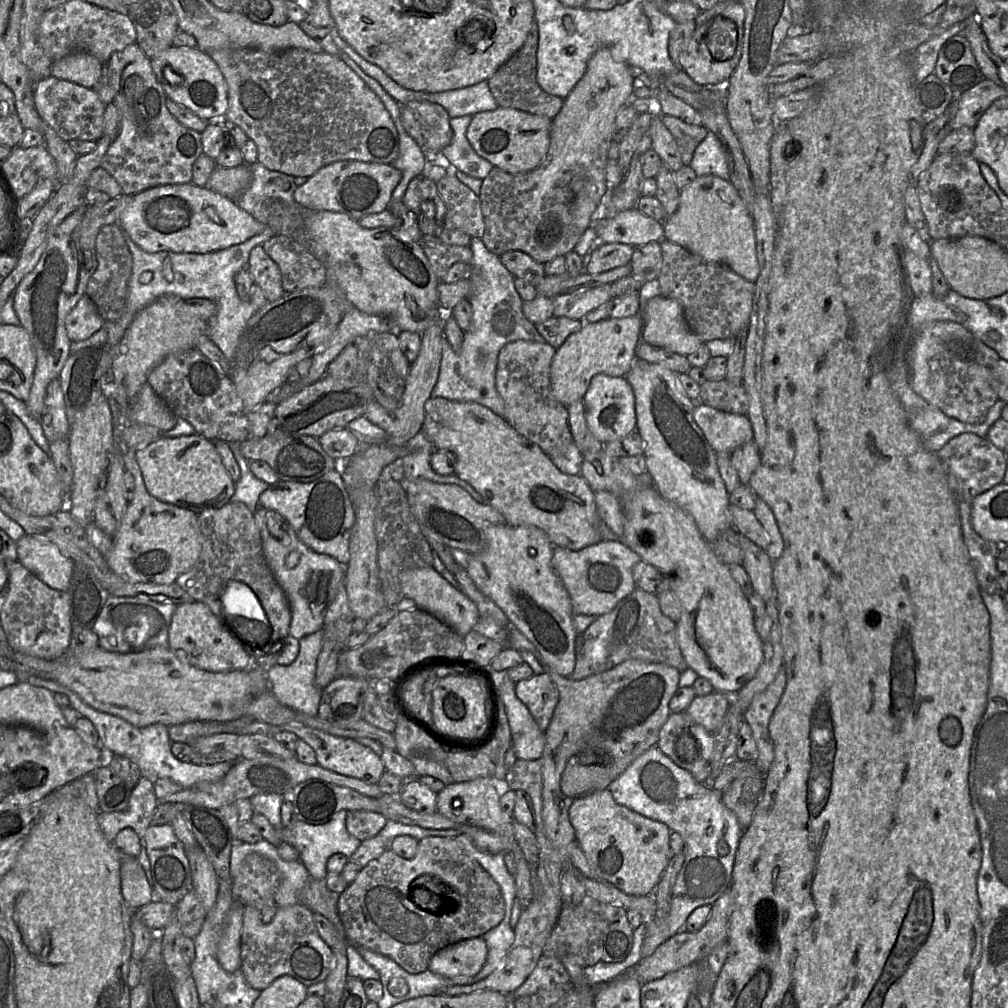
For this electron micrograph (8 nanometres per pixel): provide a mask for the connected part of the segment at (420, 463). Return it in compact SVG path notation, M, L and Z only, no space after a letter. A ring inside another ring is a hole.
M422 429L407 443L412 451L402 458L404 479L427 479L440 484L456 484L462 487L479 504L486 504L482 496L467 482L452 475L440 475L431 468L430 460L434 446L427 439Z

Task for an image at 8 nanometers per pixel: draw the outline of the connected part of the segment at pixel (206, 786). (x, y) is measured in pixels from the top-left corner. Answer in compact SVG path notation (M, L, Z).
M261 757L257 759L239 759L231 766L229 771L219 780L209 782L209 781L202 781L198 782L190 787L183 787L171 779L168 778L152 778L154 780L154 792L159 803L172 803L176 806L179 806L182 811L182 805L184 804L194 804L194 805L202 805L208 808L219 809L222 806L228 805L236 800L244 799L244 798L251 798L256 794L268 794L268 793L277 793L283 794L287 790L291 789L292 787L296 786L297 784L304 782L309 779L319 779L325 782L330 782L332 784L348 787L353 789L360 794L378 798L383 793L381 792L378 783L367 783L363 780L358 778L342 775L326 768L323 768L318 763L310 765L300 762L296 757L289 758L289 759L276 759L273 757Z

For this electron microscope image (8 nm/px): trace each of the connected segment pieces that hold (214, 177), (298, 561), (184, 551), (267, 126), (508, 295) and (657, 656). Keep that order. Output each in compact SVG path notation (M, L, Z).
M242 163L233 168L216 165L205 187L236 201L251 185L253 173L250 165Z
M286 521L282 528L284 536L280 541L273 536L262 538L262 547L266 562L290 604L289 635L300 640L323 629L327 609L335 598L339 585L344 582L346 567L335 558L307 547Z
M123 446L123 457L125 470L135 479L134 496L113 537L113 545L105 557L106 561L113 572L130 582L174 583L179 575L195 565L201 554L203 535L198 524L198 514L152 496L145 486L135 450Z
M220 48L209 51L209 54L218 65L228 85L226 120L241 127L248 138L255 142L258 149L257 160L269 170L293 177L310 177L322 167L336 161L356 160L367 163L392 165L398 158L400 147L399 135L389 112L379 97L339 56L331 55L324 51L313 53L302 48L289 48L279 52L266 52L251 48Z
M471 237L473 252L470 274L471 289L467 300L472 308L469 328L464 331L461 350L457 353L445 338L442 359L432 397L461 402L476 402L495 414L504 414L504 401L496 388L496 367L500 350L509 342L526 340L546 343L536 326L523 314L522 299L515 288L514 275L502 264L498 255L488 250L482 239Z
M638 587L612 611L597 617L581 635L577 635L575 652L575 668L569 677L572 680L605 672L629 659L666 664L680 673L688 668L677 642L676 623L661 612L656 595Z

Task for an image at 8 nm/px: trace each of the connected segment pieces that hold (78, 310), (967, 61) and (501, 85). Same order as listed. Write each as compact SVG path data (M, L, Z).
M84 294L65 319L66 333L71 342L89 338L104 324L95 304Z
M962 34L949 38L943 44L934 74L950 87L955 96L962 95L984 79L970 43Z
M533 16L533 25L532 25L527 37L526 37L525 42L520 47L520 49L517 52L515 52L503 65L501 65L496 70L496 72L487 80L488 81L488 86L489 86L489 89L492 93L492 95L494 96L495 100L497 101L497 103L500 107L514 108L514 109L517 109L517 110L521 110L521 111L525 111L525 112L529 112L529 113L532 113L532 114L541 115L541 116L545 116L545 117L548 117L550 119L553 119L554 117L556 117L556 115L562 109L563 104L564 104L564 99L562 99L558 96L546 93L543 89L541 89L541 87L537 83L537 81L536 81L536 76L537 76L537 49L538 49L538 28L537 28L537 25L534 23L534 16Z

